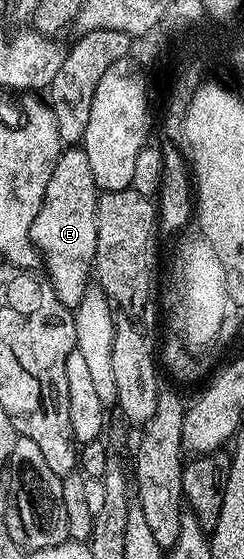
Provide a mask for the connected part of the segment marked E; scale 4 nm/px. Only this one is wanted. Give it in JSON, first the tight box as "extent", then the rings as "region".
{"extent":[31,147,100,310],"region":[[[64,147],[57,158],[57,166],[53,166],[53,178],[49,178],[45,202],[33,220],[31,241],[39,252],[42,267],[47,267],[45,276],[57,298],[72,310],[81,302],[93,276],[97,250],[97,202],[100,195],[89,158],[82,147]]]}

